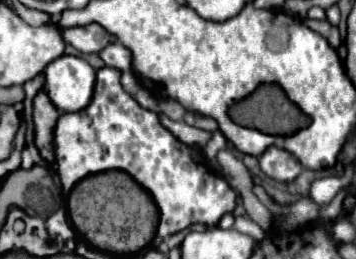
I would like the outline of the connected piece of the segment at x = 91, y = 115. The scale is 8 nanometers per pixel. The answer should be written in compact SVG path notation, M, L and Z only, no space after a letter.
M111 67L99 69L93 101L81 113L63 113L59 117L55 127L55 159L57 159L57 173L61 177L63 191L69 193L71 187L87 175L109 171L109 169L121 169L127 171L149 193L153 193L153 199L161 211L161 223L157 229L155 243L187 229L193 223L217 227L219 219L225 213L231 213L235 209L237 193L233 191L233 187L229 187L229 183L221 175L213 173L203 161L197 161L197 157L203 157L199 147L189 147L181 143L177 137L173 137L173 133L161 125L155 111L143 109L129 93L123 91L119 79L121 73L117 69Z

